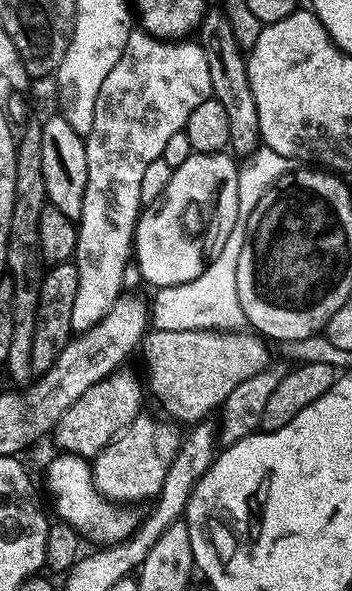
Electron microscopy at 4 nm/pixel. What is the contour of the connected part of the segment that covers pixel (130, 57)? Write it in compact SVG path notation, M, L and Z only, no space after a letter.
M131 30L120 61L112 65L112 73L108 73L108 77L104 77L104 85L100 85L100 97L96 97L96 117L92 121L90 134L85 136L88 185L84 189L82 215L76 221L78 240L72 261L78 270L78 284L76 301L72 301L71 332L92 329L92 325L96 325L96 321L100 321L123 295L124 269L132 263L134 230L144 207L140 193L144 173L148 165L162 158L164 145L172 133L185 128L192 109L211 98L211 89L208 60L205 49L198 41L163 41L147 31Z

